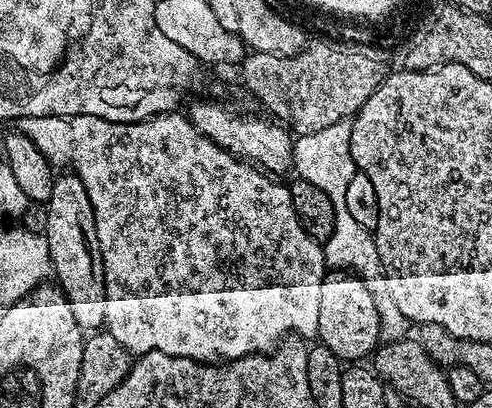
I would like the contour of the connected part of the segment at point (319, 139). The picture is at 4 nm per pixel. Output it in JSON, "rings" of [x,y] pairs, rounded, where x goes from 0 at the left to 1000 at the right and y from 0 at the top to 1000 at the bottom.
{"rings":[[[659,316],[610,328],[596,350],[593,412],[602,431],[640,449],[640,458],[657,458],[657,468],[669,473],[677,505],[687,512],[669,583],[657,593],[663,652],[685,664],[715,664],[744,684],[758,684],[774,659],[774,637],[758,593],[756,569],[722,547],[722,537],[713,537],[713,525],[701,515],[701,461],[726,422],[726,404],[713,390],[707,324]]]}

